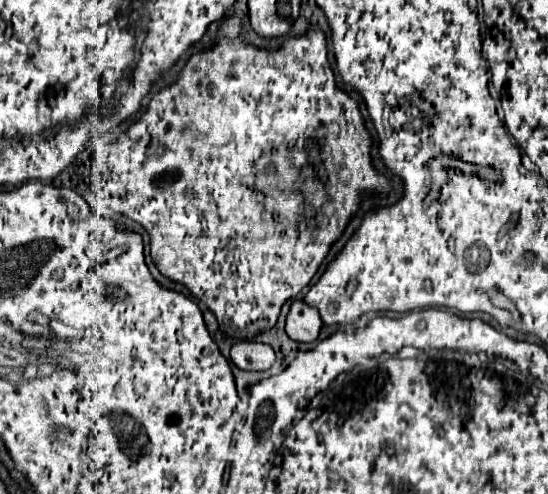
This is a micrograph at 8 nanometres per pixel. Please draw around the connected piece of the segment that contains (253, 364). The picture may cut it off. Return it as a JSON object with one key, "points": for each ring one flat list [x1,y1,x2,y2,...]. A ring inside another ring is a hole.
{"points":[[241,340,230,350,231,362,247,372,265,372,275,362,275,352,271,346,256,341]]}

